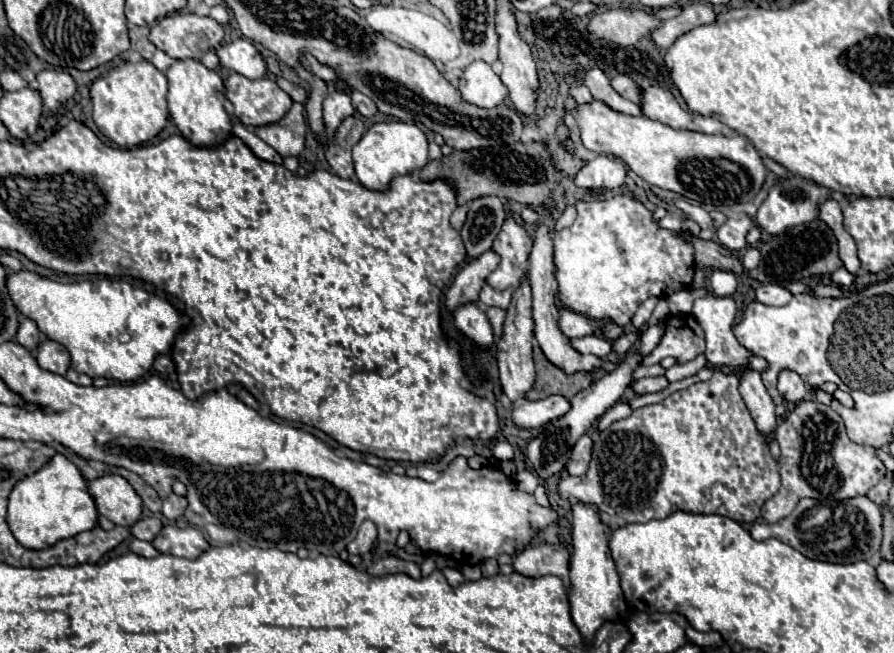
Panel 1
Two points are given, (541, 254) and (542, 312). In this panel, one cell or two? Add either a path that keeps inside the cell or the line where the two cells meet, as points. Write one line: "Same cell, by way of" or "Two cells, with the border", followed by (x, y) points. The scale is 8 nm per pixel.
Same cell, by way of (537, 283)

